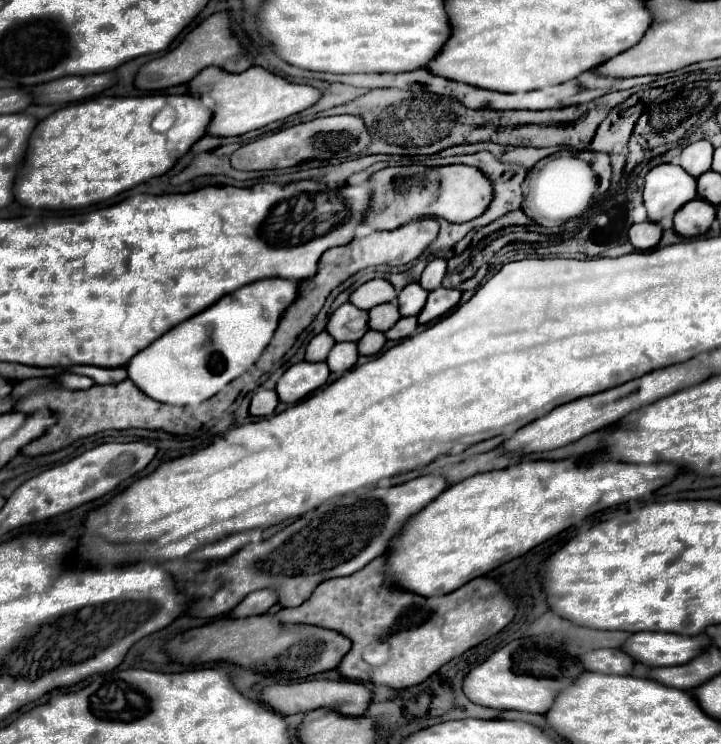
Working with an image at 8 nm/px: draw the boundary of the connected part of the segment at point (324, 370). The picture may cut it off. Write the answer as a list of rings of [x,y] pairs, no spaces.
[[[301,361],[291,365],[281,379],[277,381],[277,395],[283,403],[299,403],[301,399],[305,399],[309,393],[317,391],[319,387],[323,387],[329,379],[329,367],[325,361],[321,363],[309,363],[309,361]]]

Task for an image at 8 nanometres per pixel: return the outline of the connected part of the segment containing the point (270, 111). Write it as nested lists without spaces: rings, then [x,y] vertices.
[[[207,67],[203,69],[191,83],[189,83],[191,95],[201,95],[211,101],[213,107],[213,121],[209,123],[207,133],[209,135],[243,135],[247,131],[265,127],[273,121],[285,119],[289,115],[295,115],[303,109],[309,109],[321,99],[321,91],[311,85],[297,85],[289,83],[283,77],[263,69],[263,67],[251,67],[243,73],[227,73],[219,67]]]

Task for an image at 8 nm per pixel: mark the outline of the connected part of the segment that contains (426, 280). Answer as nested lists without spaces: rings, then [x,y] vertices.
[[[433,259],[433,261],[425,267],[425,271],[423,271],[423,275],[421,275],[421,285],[423,285],[427,291],[437,289],[437,287],[441,285],[441,279],[443,279],[445,271],[447,271],[447,261],[445,261],[445,259]]]

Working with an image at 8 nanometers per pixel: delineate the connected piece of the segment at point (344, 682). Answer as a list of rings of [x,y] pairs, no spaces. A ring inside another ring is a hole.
[[[313,679],[313,681],[299,681],[299,683],[285,683],[285,685],[269,685],[265,687],[261,701],[265,701],[267,705],[271,705],[275,711],[279,711],[281,715],[291,715],[291,713],[307,713],[319,707],[331,707],[343,715],[353,715],[359,717],[367,711],[369,703],[371,703],[371,689],[365,687],[359,681],[349,681],[349,679],[341,679],[341,681],[329,681],[329,679]]]

